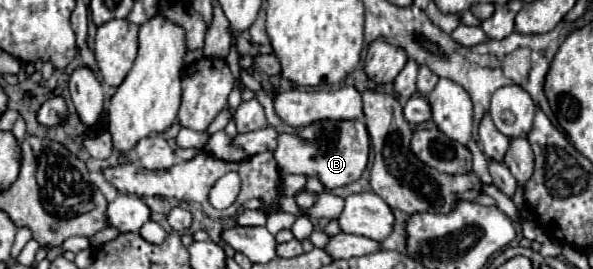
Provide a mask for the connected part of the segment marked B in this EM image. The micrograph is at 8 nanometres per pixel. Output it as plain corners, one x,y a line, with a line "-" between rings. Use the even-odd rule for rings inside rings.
319,121
295,135
281,133
275,149
275,159
281,175
303,173
307,177
317,175
325,189
337,189
349,185
361,177
367,167
369,155
369,133
363,121

